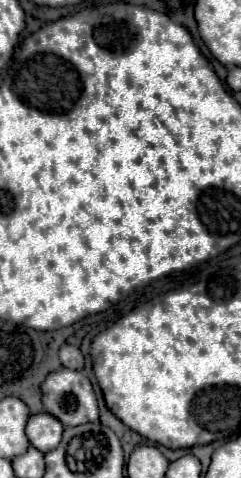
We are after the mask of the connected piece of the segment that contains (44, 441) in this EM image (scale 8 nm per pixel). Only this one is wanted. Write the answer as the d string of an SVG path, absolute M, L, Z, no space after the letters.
M40 412L30 416L26 424L26 436L34 448L38 448L40 452L50 452L60 444L62 424L52 414Z

